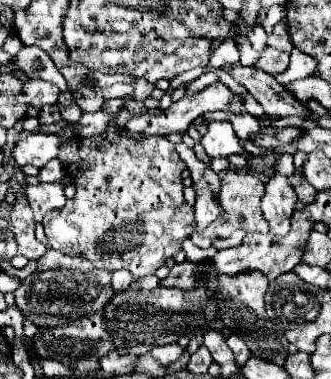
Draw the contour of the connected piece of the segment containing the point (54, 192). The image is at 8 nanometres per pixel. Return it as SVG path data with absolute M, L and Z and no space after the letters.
M50 182L50 184L38 184L38 186L28 186L28 200L30 200L30 208L34 212L36 222L42 224L42 218L48 210L60 208L66 204L66 196L64 196L64 182Z

